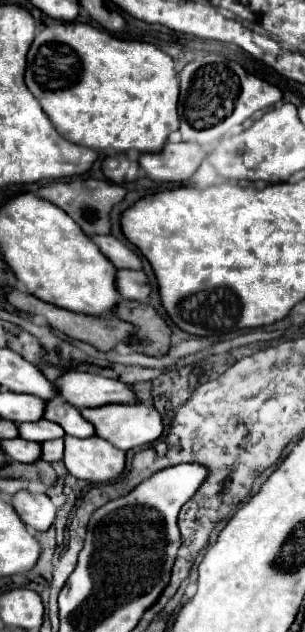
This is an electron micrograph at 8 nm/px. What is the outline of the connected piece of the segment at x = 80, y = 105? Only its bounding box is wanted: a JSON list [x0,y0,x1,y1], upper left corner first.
[24,24,178,154]

